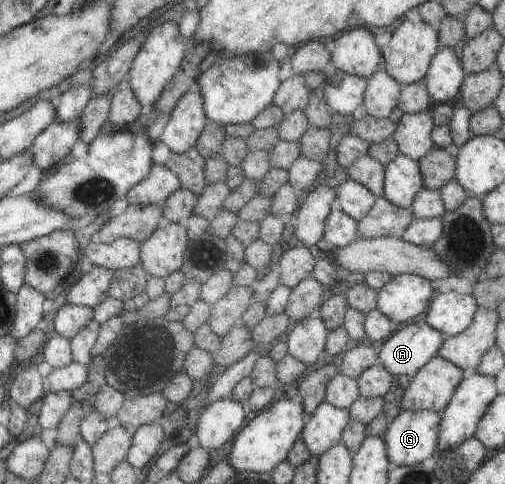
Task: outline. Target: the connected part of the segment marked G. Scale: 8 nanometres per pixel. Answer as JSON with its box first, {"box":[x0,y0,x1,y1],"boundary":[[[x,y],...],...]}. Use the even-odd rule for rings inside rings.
{"box":[382,410,442,466],"boundary":[[[402,410],[382,434],[392,466],[414,465],[436,450],[437,427],[442,411]]]}

